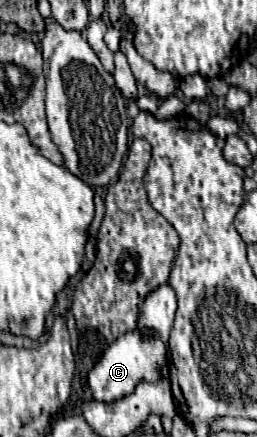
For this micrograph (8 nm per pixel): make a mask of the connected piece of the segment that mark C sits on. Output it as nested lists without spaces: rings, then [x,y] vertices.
[[[128,331],[120,335],[102,355],[102,359],[94,365],[94,369],[88,373],[88,385],[92,389],[92,397],[96,401],[116,401],[126,395],[130,395],[138,383],[142,381],[158,381],[162,379],[162,367],[166,365],[168,355],[168,343],[160,341],[154,331]]]

